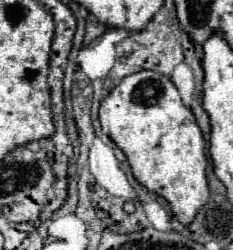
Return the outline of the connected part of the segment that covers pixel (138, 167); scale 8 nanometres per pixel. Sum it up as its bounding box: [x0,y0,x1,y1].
[100,71,208,225]

